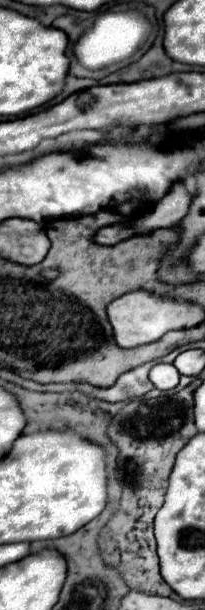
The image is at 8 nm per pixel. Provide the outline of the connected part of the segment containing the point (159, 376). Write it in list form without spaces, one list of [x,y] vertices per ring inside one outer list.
[[[155,364],[149,380],[157,390],[173,390],[179,384],[179,372],[173,364]]]

